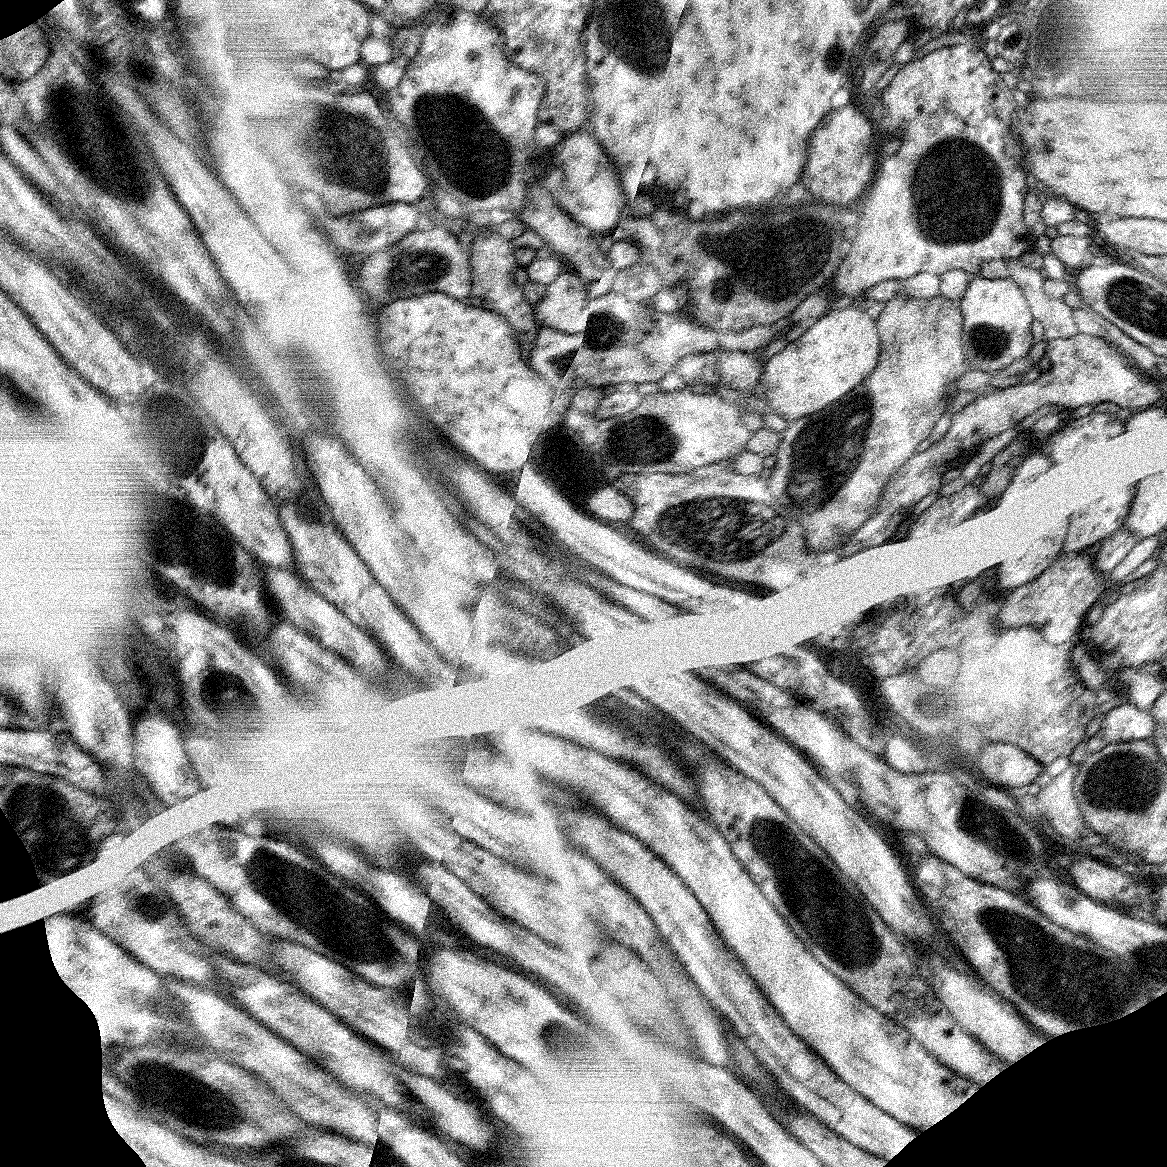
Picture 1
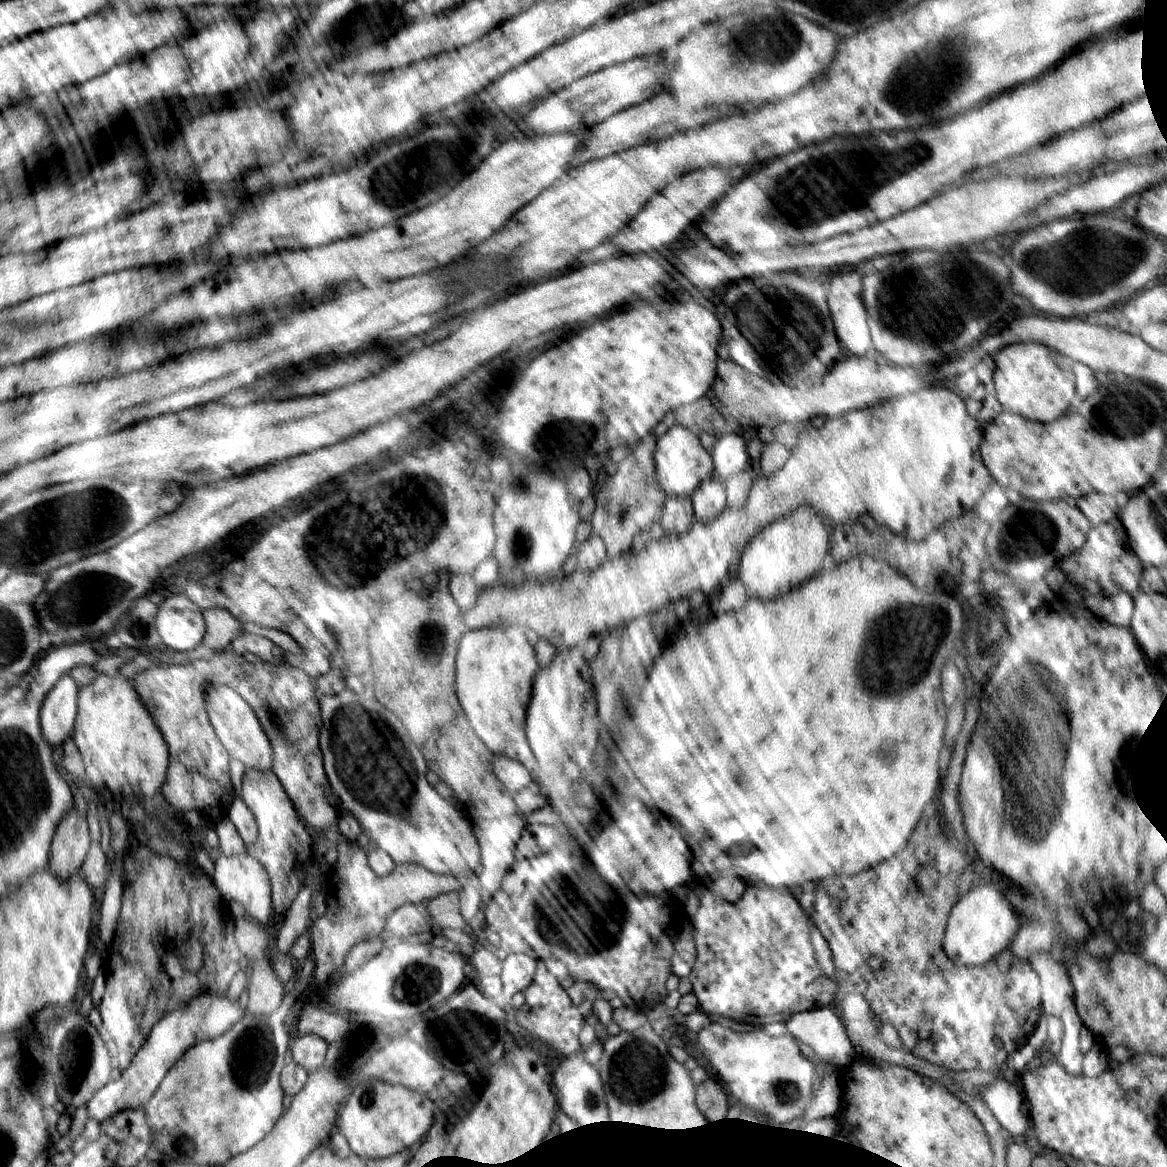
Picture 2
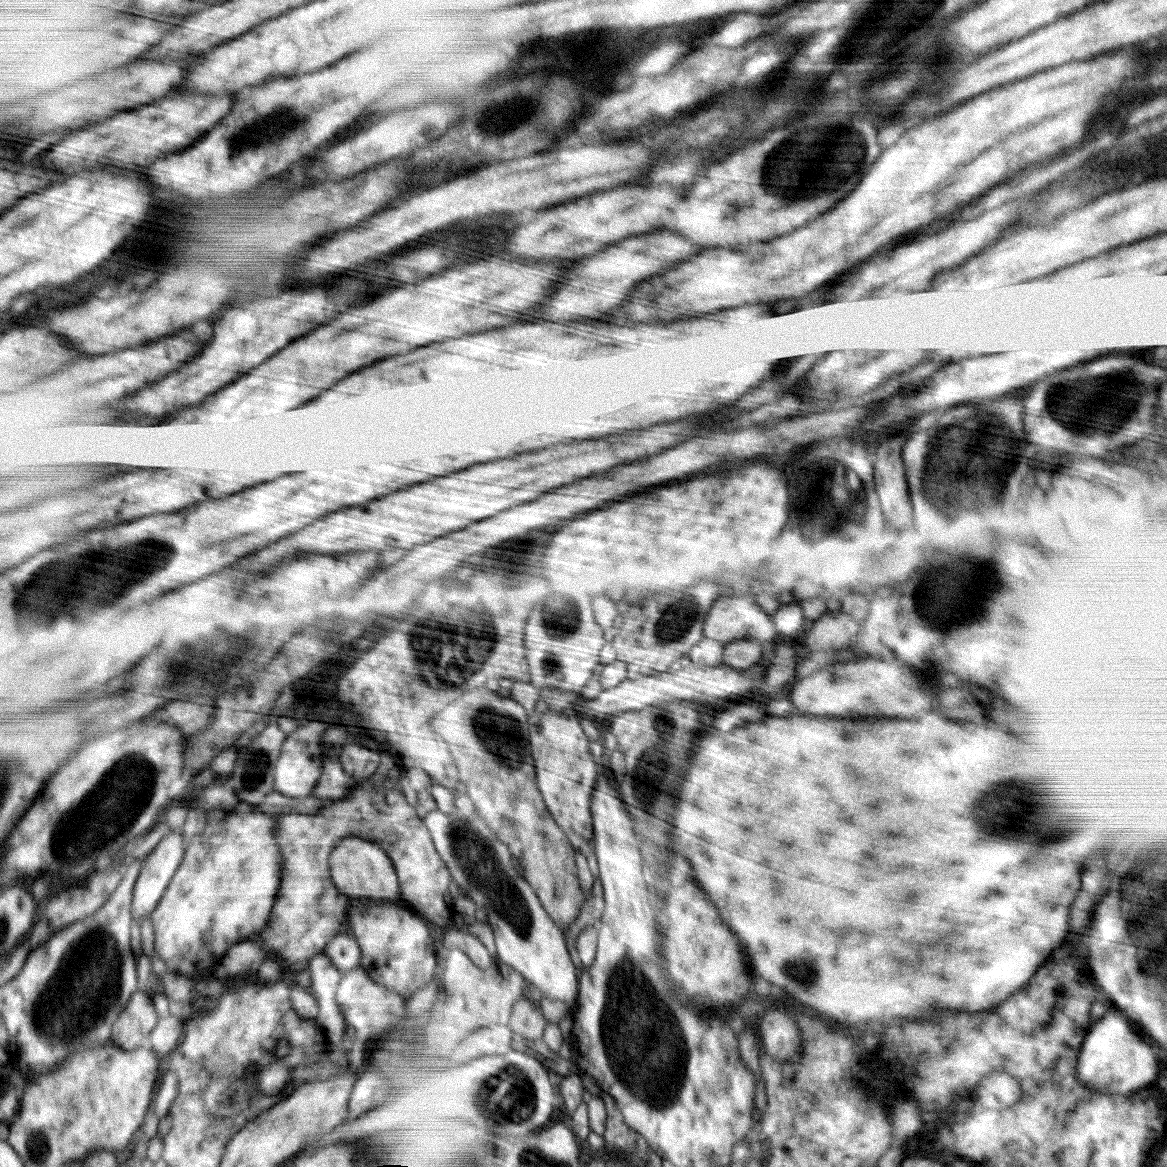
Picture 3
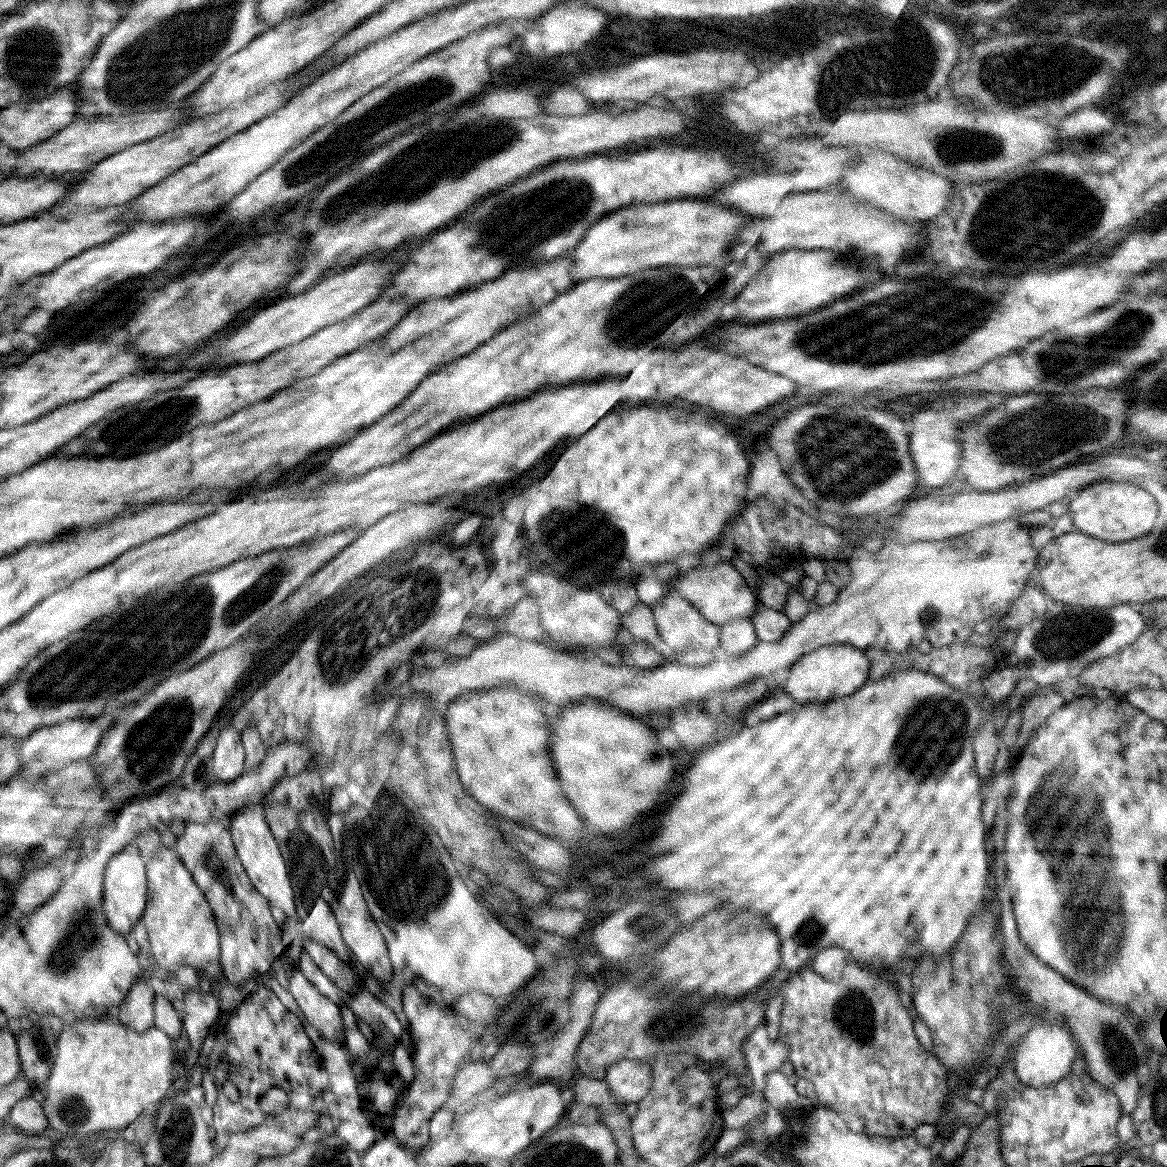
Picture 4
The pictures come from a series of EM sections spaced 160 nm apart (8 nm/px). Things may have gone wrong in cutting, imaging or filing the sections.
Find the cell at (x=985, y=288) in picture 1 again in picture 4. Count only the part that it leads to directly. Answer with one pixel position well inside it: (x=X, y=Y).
(x=390, y=845)

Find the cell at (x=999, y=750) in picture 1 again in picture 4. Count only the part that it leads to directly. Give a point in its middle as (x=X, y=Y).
(x=126, y=890)

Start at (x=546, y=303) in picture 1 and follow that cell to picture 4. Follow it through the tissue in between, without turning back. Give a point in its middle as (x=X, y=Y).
(x=728, y=593)

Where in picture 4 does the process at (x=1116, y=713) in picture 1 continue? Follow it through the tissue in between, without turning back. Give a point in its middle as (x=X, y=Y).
(x=140, y=1012)

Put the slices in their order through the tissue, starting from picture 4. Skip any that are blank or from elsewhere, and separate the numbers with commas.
4, 2, 3, 1

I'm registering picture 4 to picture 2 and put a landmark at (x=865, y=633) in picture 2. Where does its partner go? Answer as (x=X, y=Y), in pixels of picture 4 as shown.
(x=919, y=716)

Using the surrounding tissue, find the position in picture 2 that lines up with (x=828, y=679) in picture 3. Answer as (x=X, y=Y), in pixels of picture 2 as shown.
(x=779, y=533)

